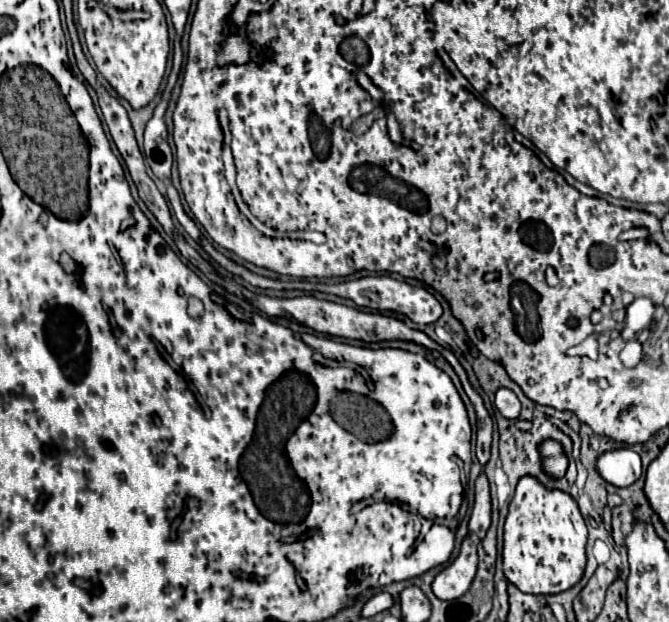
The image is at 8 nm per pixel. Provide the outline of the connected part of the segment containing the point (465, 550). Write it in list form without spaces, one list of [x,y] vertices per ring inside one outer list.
[[[465,539],[457,559],[443,569],[433,581],[433,593],[443,601],[459,599],[469,587],[477,573],[477,545]]]

